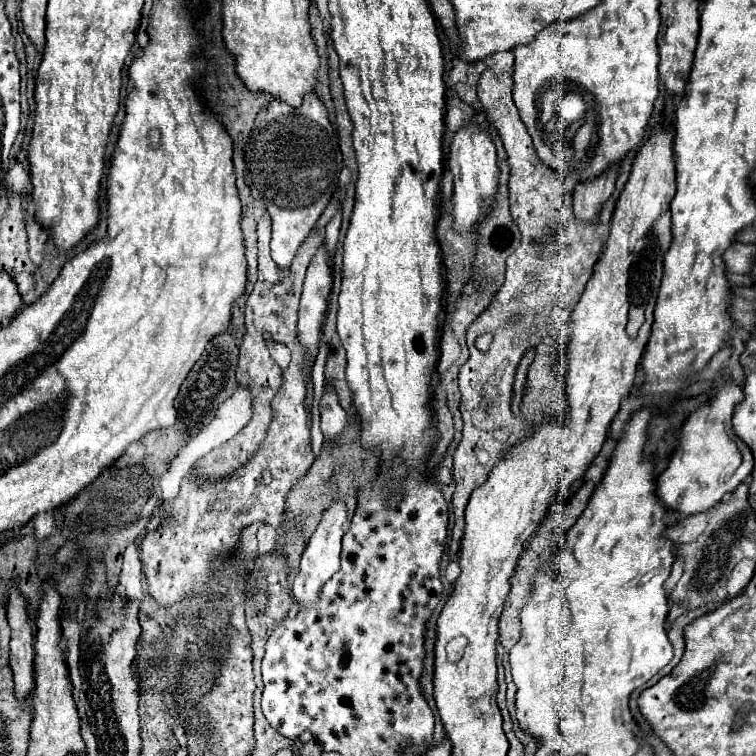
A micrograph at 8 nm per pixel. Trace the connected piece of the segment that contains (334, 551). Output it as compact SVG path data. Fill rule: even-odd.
M334 501L322 515L322 521L312 535L308 547L302 553L300 559L300 573L296 575L292 583L292 593L296 599L298 609L306 609L306 605L312 605L322 591L322 585L340 569L340 551L342 551L342 535L344 535L344 525L348 523L348 511L344 501Z

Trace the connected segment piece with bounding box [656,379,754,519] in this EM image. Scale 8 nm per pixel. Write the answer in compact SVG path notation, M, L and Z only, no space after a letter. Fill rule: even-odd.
M726 379L726 383L716 389L714 401L690 413L690 417L686 417L686 421L678 429L674 453L670 457L668 467L660 473L656 485L658 499L666 505L666 509L678 511L682 519L712 509L716 503L722 501L726 493L732 493L744 481L744 477L752 473L754 467L752 453L744 445L742 455L738 447L740 441L732 433L730 425L732 413L742 399L744 399L742 389L732 379Z

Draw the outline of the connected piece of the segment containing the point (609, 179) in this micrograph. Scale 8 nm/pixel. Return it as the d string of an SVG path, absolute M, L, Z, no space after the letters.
M610 165L602 175L592 181L576 183L574 187L574 213L580 221L590 221L598 215L602 203L614 193L614 183L618 177L616 165Z

